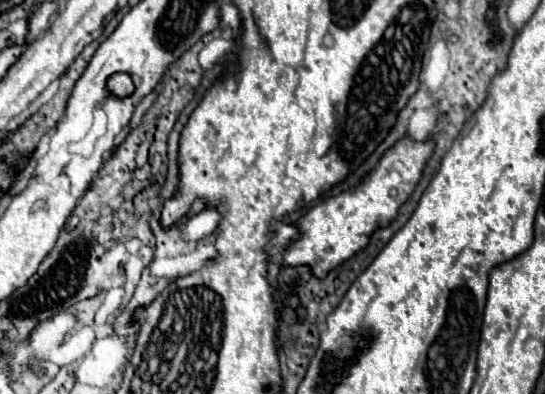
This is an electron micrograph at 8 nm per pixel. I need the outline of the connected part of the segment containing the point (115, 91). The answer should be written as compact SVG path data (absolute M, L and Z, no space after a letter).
M114 72L106 80L106 90L108 90L110 96L126 98L126 96L134 94L134 82L132 82L130 74L126 74L126 72Z

